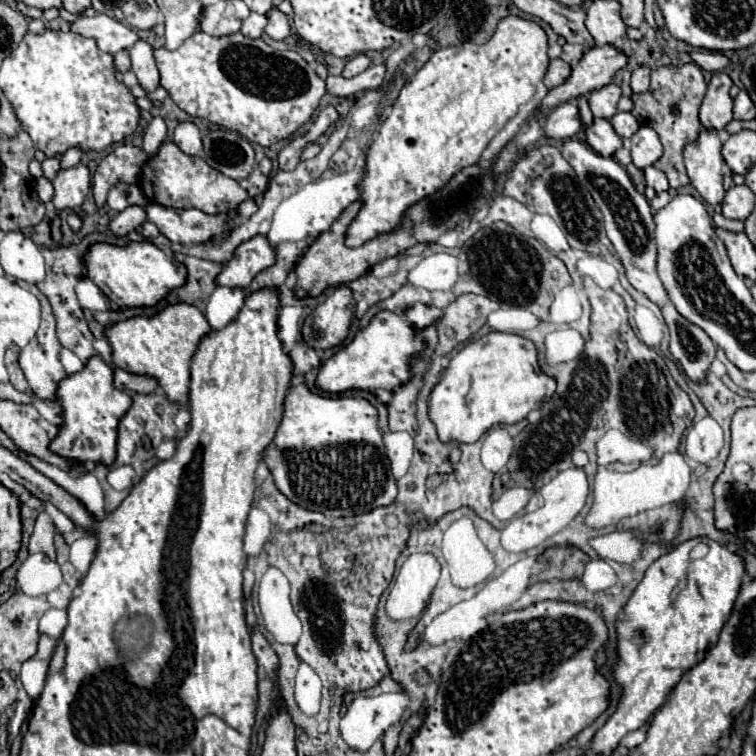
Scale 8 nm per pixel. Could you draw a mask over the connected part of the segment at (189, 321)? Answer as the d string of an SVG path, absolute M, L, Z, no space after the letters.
M177 302L165 306L153 316L137 314L133 318L109 324L105 328L105 338L111 344L111 362L117 368L157 378L169 400L185 405L188 402L191 358L207 332L211 332L211 326L203 312L187 302Z

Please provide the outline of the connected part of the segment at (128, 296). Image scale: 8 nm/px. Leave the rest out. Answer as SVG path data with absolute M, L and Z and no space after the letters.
M149 240L127 242L125 246L95 242L83 254L83 262L87 268L87 276L107 294L111 302L123 308L153 306L163 300L169 290L179 288L181 280L185 280L185 266Z

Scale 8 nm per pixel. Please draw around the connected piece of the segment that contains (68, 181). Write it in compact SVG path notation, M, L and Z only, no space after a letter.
M85 164L63 168L53 180L53 186L55 186L53 204L57 212L63 212L63 208L77 208L83 204L85 196L91 190L89 168Z

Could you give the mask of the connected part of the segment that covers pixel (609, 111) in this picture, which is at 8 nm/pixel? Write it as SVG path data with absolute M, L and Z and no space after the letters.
M607 84L599 90L587 94L587 102L595 118L611 118L617 112L617 102L621 98L621 88L617 84Z

